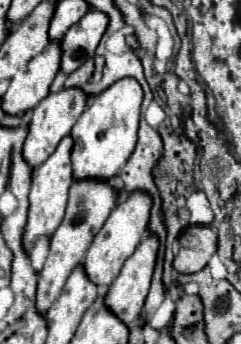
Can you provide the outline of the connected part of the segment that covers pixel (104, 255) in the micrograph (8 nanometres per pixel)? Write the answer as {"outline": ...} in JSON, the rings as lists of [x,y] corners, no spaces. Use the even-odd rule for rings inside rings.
{"outline":[[[140,189],[128,193],[124,199],[118,201],[118,205],[106,219],[100,233],[94,237],[94,241],[86,253],[86,259],[84,259],[84,269],[96,285],[110,285],[116,279],[124,261],[134,253],[138,241],[142,239],[144,231],[148,229],[150,209],[152,209],[152,197]]]}

